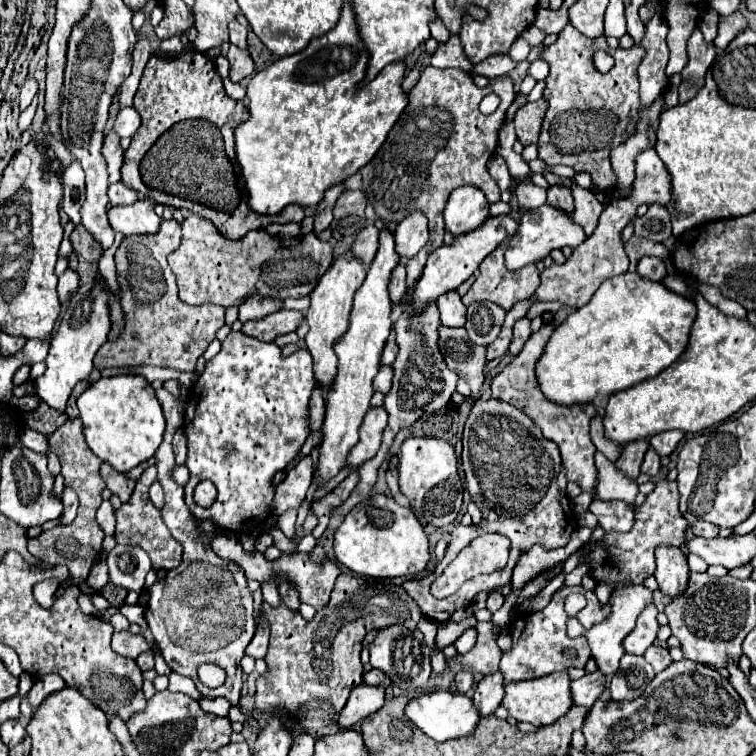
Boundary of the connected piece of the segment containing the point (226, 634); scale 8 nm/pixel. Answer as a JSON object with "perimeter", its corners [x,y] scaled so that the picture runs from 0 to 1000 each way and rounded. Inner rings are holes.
{"perimeter":[[[218,512],[208,515],[208,528],[216,538],[221,567],[216,575],[216,586],[208,594],[208,620],[210,620],[210,639],[218,649],[218,671],[213,673],[216,689],[224,697],[226,708],[242,721],[242,742],[234,753],[221,755],[218,769],[205,769],[197,782],[192,821],[205,843],[205,851],[226,882],[226,888],[253,896],[258,909],[269,922],[284,925],[298,922],[306,933],[316,930],[319,914],[319,872],[324,866],[327,853],[337,840],[337,808],[335,808],[335,790],[327,779],[324,758],[313,745],[290,739],[276,718],[282,708],[290,702],[279,689],[263,689],[253,681],[242,663],[242,644],[226,634],[226,620],[231,618],[231,604],[226,594],[226,583],[234,567],[242,565],[242,533],[229,525]],[[266,877],[284,877],[300,888],[300,901],[287,909],[271,909],[261,896],[261,882]]]}

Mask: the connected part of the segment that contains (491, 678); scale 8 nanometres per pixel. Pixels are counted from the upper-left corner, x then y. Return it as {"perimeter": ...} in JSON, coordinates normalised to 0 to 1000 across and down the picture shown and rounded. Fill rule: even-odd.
{"perimeter":[[[663,888],[657,890],[649,890],[649,893],[642,893],[634,906],[628,909],[628,919],[626,919],[626,927],[628,933],[634,935],[636,946],[649,946],[660,933],[663,933],[663,925],[668,919],[668,901],[665,901],[665,893]]]}

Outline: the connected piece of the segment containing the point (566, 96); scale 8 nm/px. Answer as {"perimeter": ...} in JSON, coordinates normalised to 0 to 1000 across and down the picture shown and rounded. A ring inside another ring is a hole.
{"perimeter":[[[747,33],[747,38],[739,44],[739,52],[731,60],[718,62],[713,70],[713,75],[726,83],[726,99],[721,102],[718,120],[718,131],[726,136],[726,144],[710,187],[713,210],[718,210],[724,218],[753,218],[761,226],[776,226],[784,237],[784,255],[800,255],[816,247],[816,231],[808,224],[806,200],[827,189],[827,179],[832,179],[832,173],[837,173],[843,165],[843,89],[848,83],[848,73],[853,73],[848,60],[837,60],[835,65],[808,65],[803,62],[800,46],[779,52],[758,33]],[[792,65],[813,75],[813,89],[800,99],[784,91],[784,70]]]}

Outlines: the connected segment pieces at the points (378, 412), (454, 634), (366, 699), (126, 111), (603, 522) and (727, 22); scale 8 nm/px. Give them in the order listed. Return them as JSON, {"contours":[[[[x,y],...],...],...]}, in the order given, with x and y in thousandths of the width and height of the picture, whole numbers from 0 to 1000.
{"contours":[[[[507,538],[488,541],[488,546],[478,562],[478,570],[475,570],[478,581],[467,591],[467,597],[462,597],[462,620],[475,618],[483,610],[496,604],[499,594],[504,591],[504,578],[507,578],[509,562],[512,562],[512,544]]],[[[627,815],[620,816],[620,819],[612,819],[612,821],[607,821],[607,824],[602,824],[599,819],[597,819],[594,824],[583,824],[583,827],[581,827],[581,835],[578,835],[578,845],[575,845],[578,856],[586,858],[586,856],[602,851],[604,843],[607,843],[615,832],[628,829],[628,824],[631,824],[631,819]]],[[[478,903],[472,906],[464,919],[459,933],[454,935],[451,946],[448,946],[448,962],[467,962],[470,956],[480,954],[483,948],[493,946],[496,940],[501,940],[509,930],[509,911],[499,909],[499,906],[485,906]]],[[[163,142],[152,157],[149,171],[155,173],[157,181],[173,181],[184,171],[184,165],[187,165],[184,149],[176,142]]],[[[784,655],[779,676],[790,684],[792,697],[798,697],[803,705],[806,702],[829,705],[837,697],[837,689],[840,689],[837,671],[827,663],[792,663]]],[[[978,15],[970,17],[970,20],[954,22],[951,25],[951,44],[948,44],[948,52],[946,52],[946,62],[948,65],[959,65],[970,54],[970,49],[978,41],[983,41],[983,38],[988,38],[988,25]]]]}

